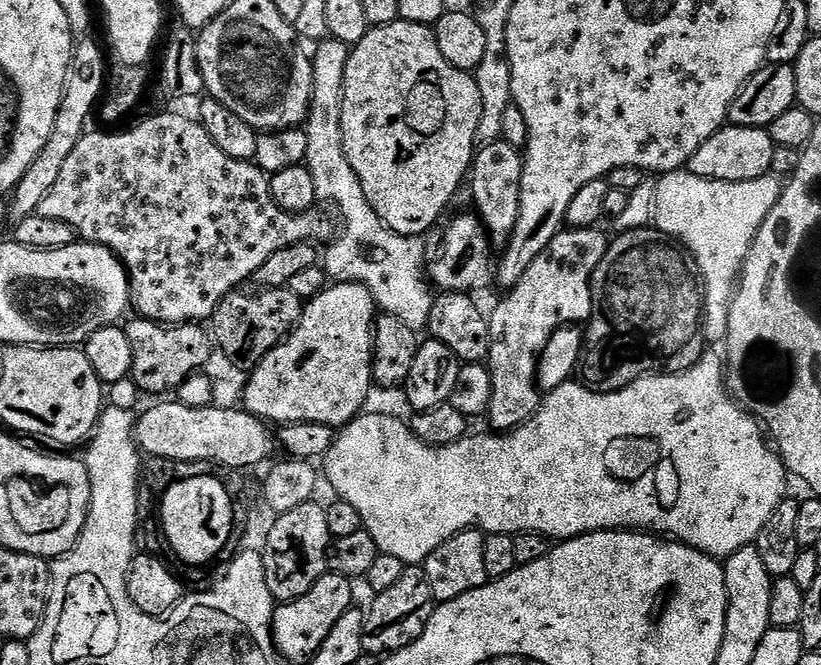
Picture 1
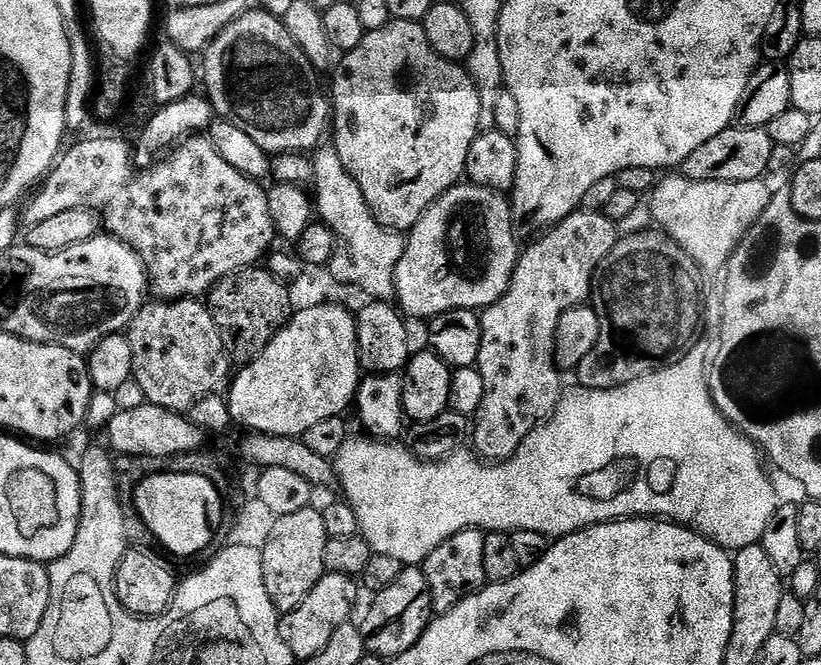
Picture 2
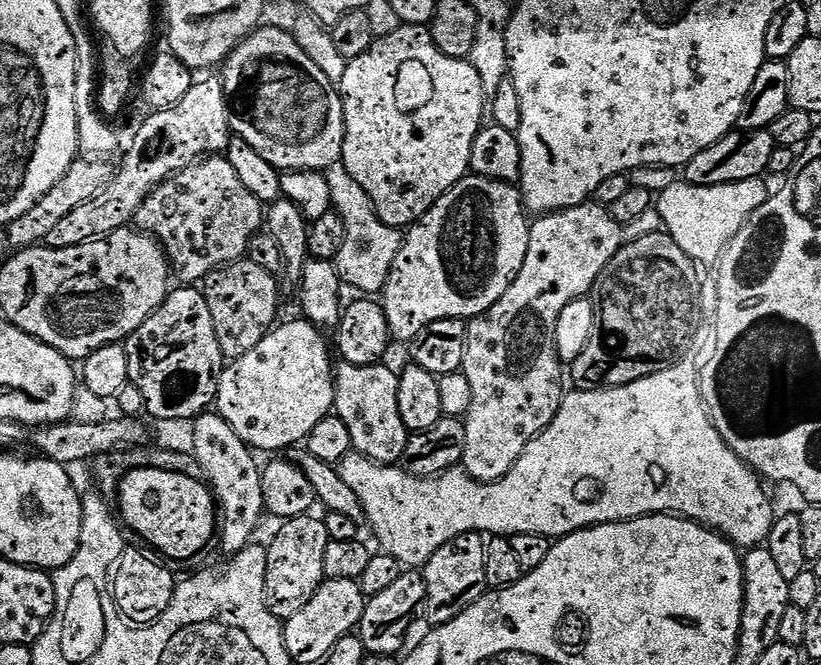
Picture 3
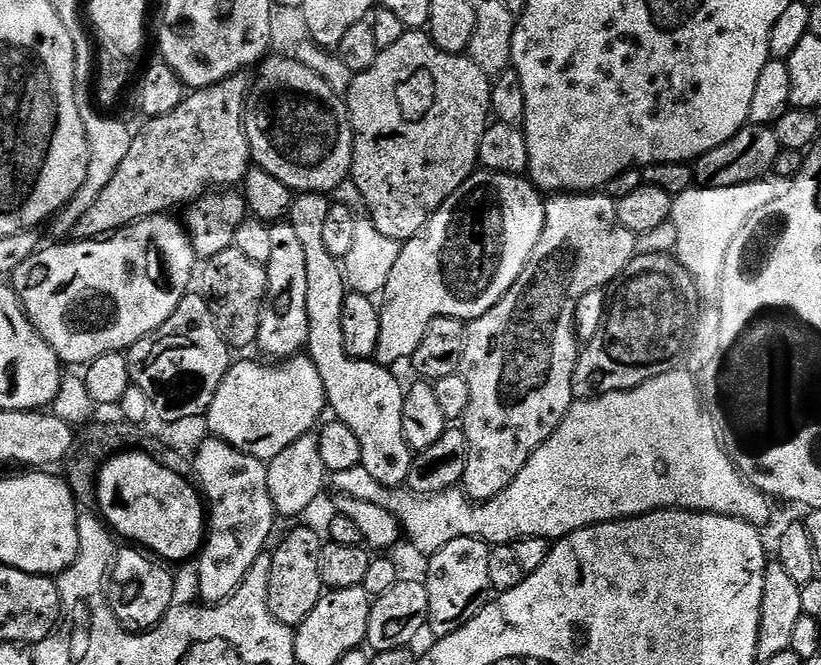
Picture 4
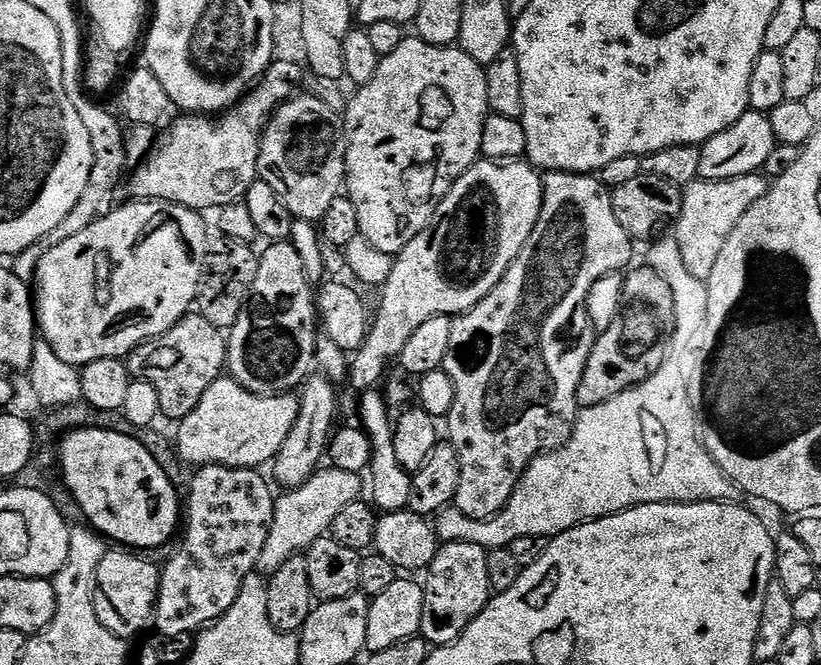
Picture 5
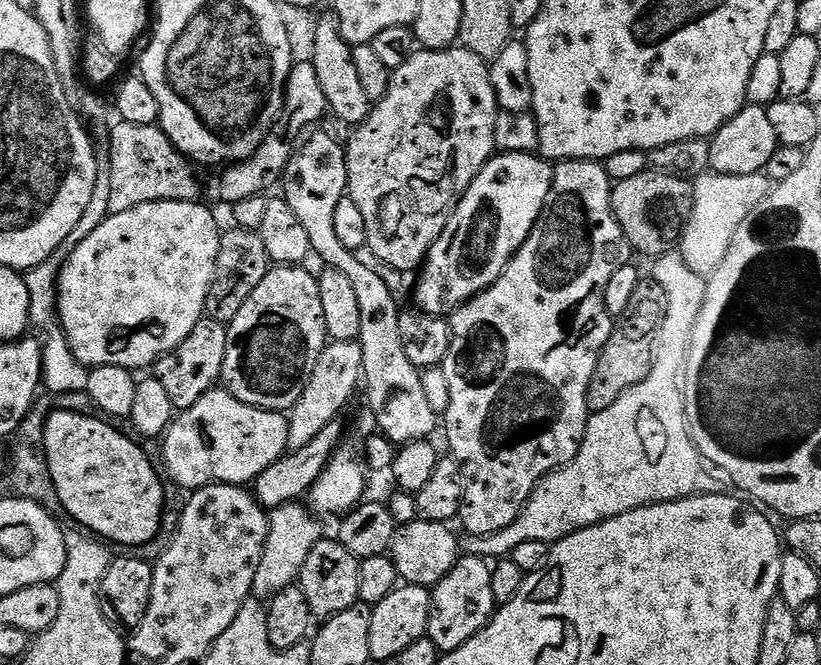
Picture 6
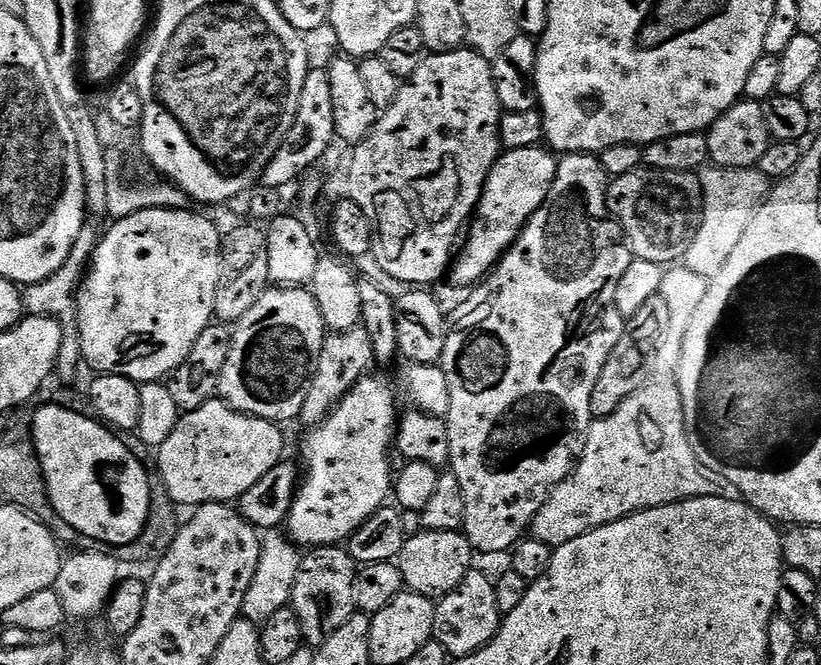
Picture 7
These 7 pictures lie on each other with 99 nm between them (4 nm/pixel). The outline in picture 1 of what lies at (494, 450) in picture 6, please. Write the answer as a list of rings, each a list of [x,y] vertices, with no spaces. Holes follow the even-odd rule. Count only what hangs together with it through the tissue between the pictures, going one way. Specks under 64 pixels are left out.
[[[599,227],[594,228],[568,228],[558,233],[530,262],[526,274],[515,286],[507,289],[504,301],[490,312],[488,329],[490,330],[490,350],[486,367],[492,379],[492,397],[490,406],[486,413],[486,420],[493,424],[495,431],[500,434],[507,434],[520,424],[525,424],[527,420],[540,408],[542,399],[542,389],[536,383],[536,371],[540,355],[546,350],[546,342],[559,328],[583,325],[592,317],[592,275],[602,262],[610,243],[610,236],[600,232]]]

